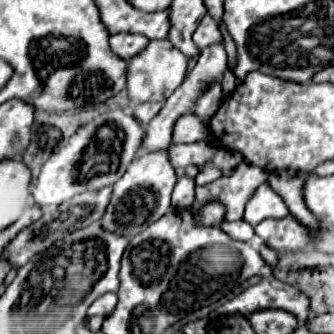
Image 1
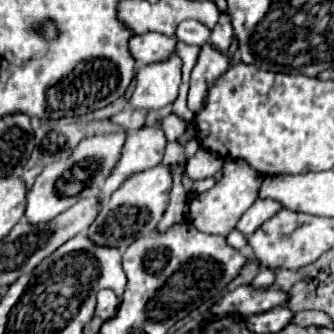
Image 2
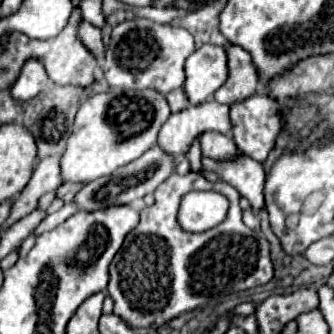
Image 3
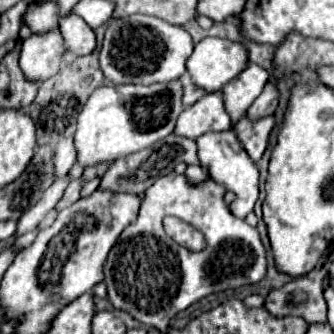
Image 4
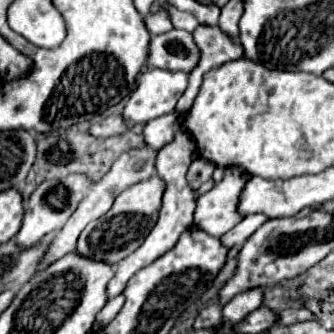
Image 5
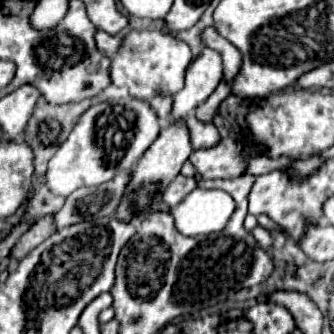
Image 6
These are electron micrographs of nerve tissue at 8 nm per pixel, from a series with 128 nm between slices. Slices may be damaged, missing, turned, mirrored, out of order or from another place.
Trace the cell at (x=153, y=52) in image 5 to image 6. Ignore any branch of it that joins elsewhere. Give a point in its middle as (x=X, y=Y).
(x=108, y=44)

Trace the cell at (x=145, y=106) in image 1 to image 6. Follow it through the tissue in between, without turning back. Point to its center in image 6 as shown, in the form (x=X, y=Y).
(x=160, y=105)

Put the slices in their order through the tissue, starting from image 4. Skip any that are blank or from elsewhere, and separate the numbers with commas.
4, 3, 6, 1, 2, 5

